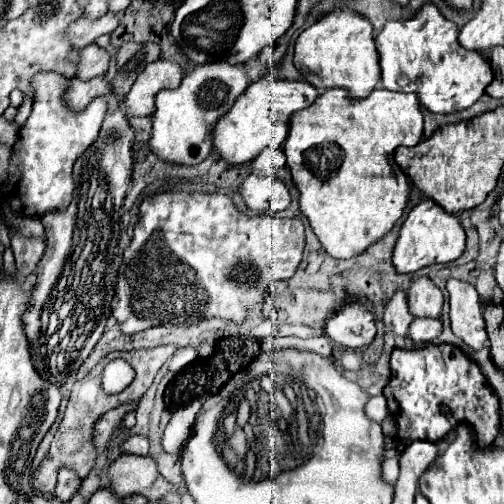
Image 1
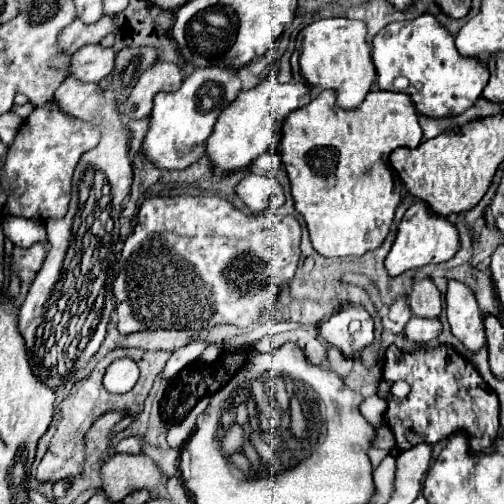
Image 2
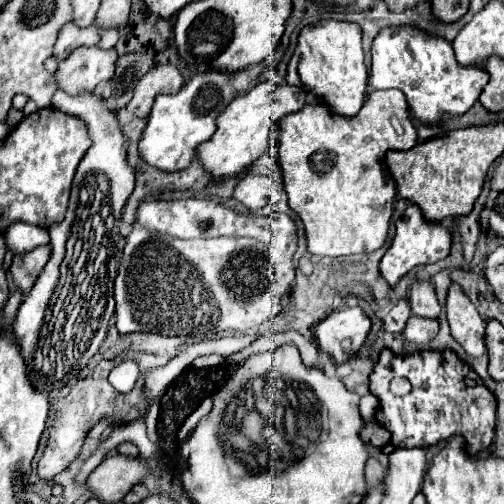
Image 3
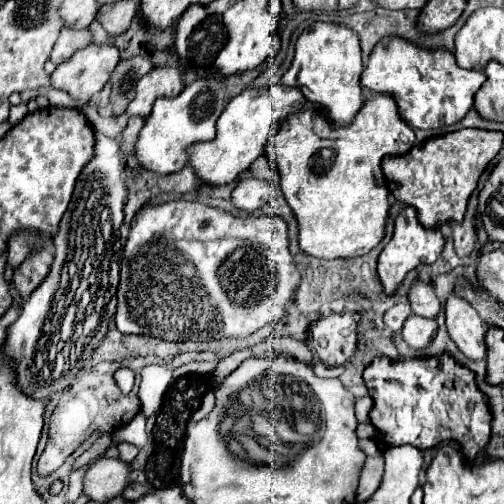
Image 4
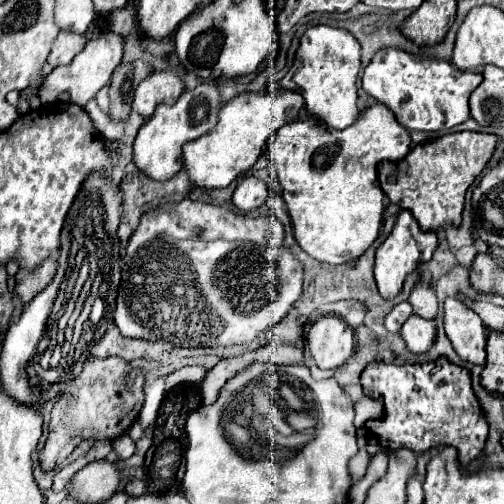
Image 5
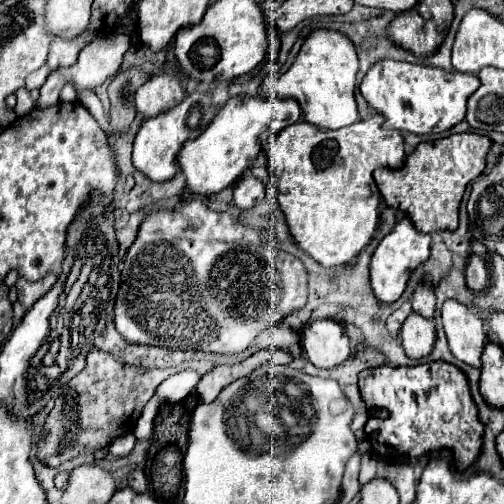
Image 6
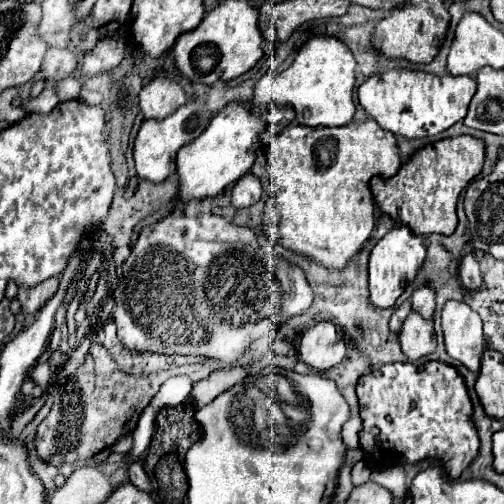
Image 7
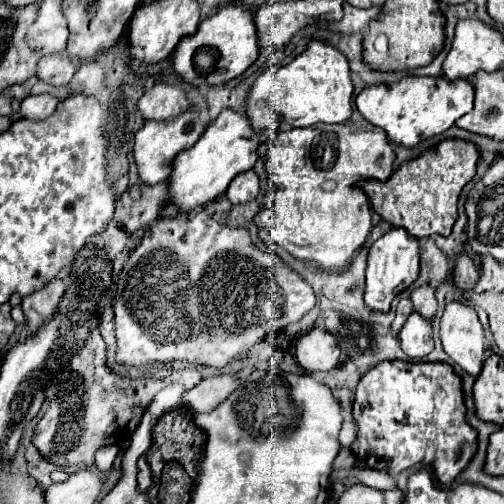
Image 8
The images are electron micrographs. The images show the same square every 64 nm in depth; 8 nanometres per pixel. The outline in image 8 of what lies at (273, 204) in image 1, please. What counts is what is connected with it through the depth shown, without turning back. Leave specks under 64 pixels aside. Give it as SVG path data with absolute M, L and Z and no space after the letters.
M248 170L248 172L242 172L240 176L236 176L226 190L226 196L232 206L246 204L246 202L254 200L258 194L260 194L260 182L258 182L258 176L254 174L254 170Z

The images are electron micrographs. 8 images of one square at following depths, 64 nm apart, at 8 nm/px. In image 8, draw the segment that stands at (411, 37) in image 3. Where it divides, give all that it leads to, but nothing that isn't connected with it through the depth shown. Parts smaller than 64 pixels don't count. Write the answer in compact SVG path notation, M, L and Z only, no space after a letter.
M404 76L394 84L374 84L366 86L358 98L356 106L360 114L382 128L390 142L402 146L416 146L420 140L432 138L448 130L460 116L472 108L474 88L468 80L446 80L444 76Z

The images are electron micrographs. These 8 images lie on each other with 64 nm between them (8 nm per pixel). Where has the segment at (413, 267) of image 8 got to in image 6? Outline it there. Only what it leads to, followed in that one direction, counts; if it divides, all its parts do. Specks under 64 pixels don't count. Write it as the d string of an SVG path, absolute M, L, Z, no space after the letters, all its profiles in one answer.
M402 216L398 220L394 230L378 244L378 248L372 256L372 264L370 264L370 282L372 282L374 294L380 302L390 304L402 296L406 282L410 278L410 272L428 260L430 244L432 244L432 236L418 232L408 216Z

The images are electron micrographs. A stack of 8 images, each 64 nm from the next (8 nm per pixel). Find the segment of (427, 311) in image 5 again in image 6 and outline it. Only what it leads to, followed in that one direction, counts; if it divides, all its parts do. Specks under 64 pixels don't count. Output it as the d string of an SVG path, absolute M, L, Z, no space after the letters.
M418 284L412 298L410 298L410 304L414 308L416 314L424 316L424 318L434 318L434 310L436 310L436 294L430 286L424 286L424 284Z

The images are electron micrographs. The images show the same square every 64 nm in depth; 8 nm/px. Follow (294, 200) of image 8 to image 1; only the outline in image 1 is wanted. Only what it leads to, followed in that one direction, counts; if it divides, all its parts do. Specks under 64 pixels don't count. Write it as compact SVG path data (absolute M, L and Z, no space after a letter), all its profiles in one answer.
M330 88L318 96L312 108L296 114L290 124L284 154L292 178L300 190L300 210L310 220L324 250L334 258L352 258L386 236L402 218L408 204L410 180L392 160L398 146L416 146L422 140L422 110L416 94L374 90L368 98L352 100L344 88Z

